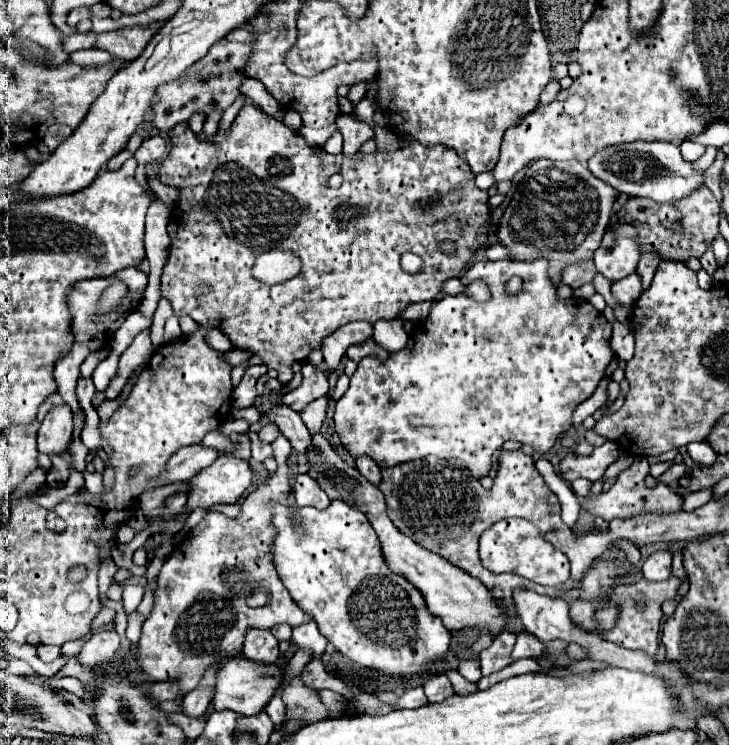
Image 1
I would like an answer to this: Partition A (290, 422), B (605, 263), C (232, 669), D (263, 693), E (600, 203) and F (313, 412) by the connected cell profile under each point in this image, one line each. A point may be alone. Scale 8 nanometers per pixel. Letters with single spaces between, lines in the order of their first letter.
A
B
C D
E
F

